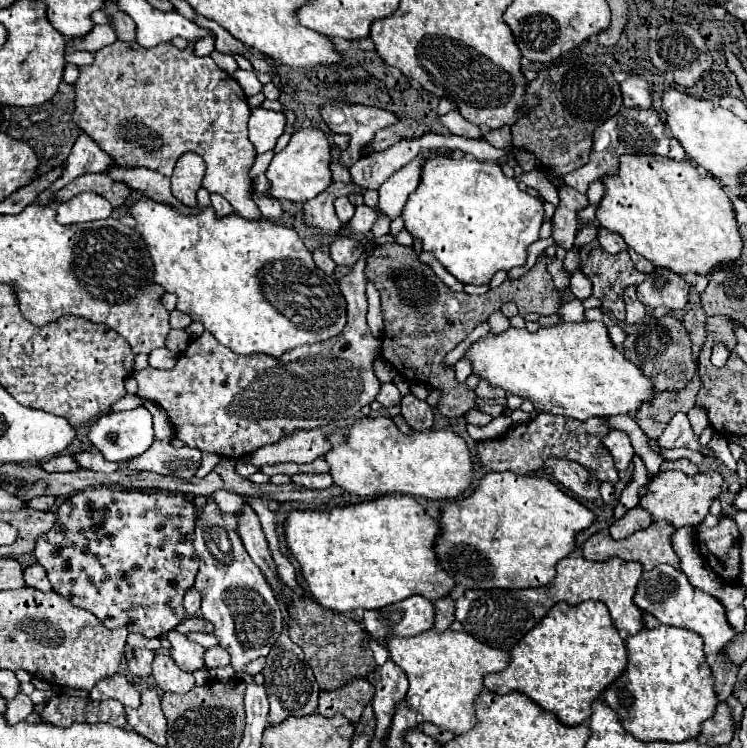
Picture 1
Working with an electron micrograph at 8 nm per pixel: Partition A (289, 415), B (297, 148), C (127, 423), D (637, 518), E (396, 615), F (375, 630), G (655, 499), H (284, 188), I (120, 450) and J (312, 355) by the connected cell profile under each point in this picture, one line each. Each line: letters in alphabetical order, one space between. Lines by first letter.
A J
B H
C I
D
E F
G

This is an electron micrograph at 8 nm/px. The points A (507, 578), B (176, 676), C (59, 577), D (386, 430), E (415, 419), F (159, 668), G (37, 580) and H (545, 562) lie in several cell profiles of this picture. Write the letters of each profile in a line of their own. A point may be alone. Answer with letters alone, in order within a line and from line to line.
A H
B F
C
D
E
G

